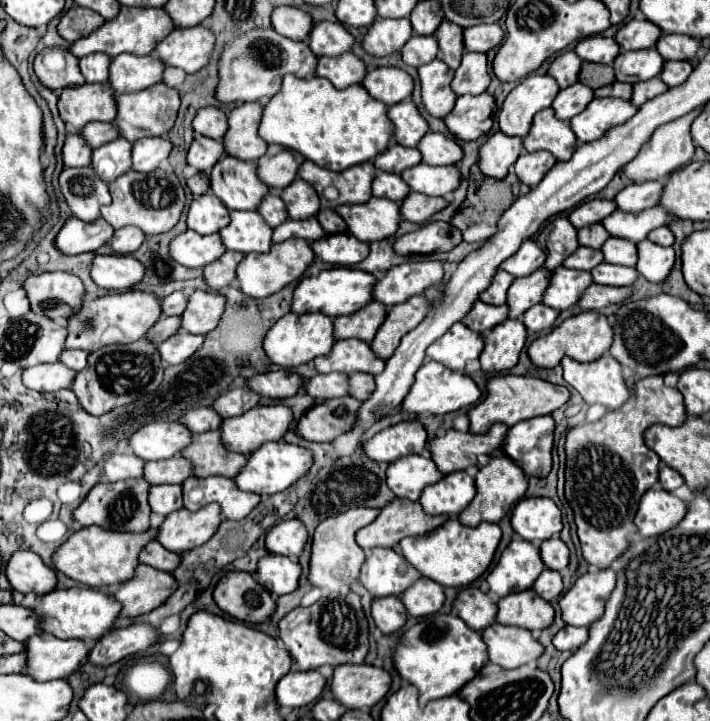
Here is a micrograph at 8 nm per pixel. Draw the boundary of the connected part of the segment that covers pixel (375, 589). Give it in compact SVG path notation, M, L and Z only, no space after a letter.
M374 548L362 564L358 580L374 598L380 598L402 596L418 578L420 572L400 552L392 548Z

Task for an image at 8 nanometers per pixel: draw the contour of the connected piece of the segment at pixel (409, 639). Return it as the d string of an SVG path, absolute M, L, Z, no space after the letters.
M440 612L406 630L394 652L394 666L398 674L402 676L402 680L416 686L424 700L458 694L458 690L466 682L470 682L486 662L488 652L480 638L480 632L472 630L462 618Z

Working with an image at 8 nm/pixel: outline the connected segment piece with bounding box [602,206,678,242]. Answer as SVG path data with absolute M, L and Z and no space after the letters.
M660 206L642 210L640 214L624 214L622 210L612 212L608 218L604 218L604 228L616 236L616 238L626 238L632 242L640 242L648 236L650 230L668 226L668 222L674 222L678 218L672 218L672 214L664 214Z

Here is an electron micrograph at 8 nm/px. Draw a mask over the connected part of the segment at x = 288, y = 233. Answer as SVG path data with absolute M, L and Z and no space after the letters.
M316 218L306 220L286 220L282 226L274 228L274 242L284 242L288 238L304 238L308 242L314 242L316 238L322 238L324 230Z

